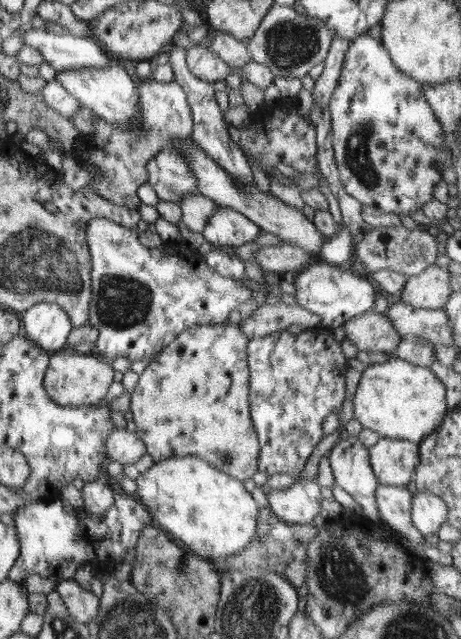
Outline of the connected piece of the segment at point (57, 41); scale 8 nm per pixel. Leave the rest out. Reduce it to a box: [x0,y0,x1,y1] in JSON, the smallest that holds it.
[23,27,111,71]

